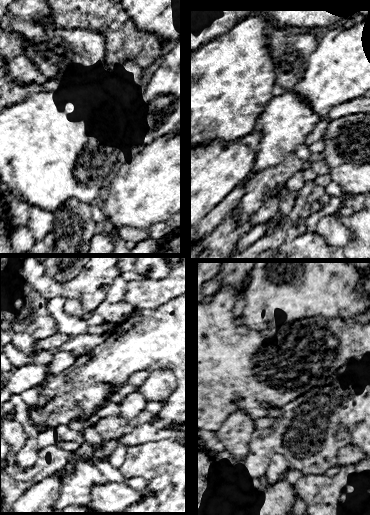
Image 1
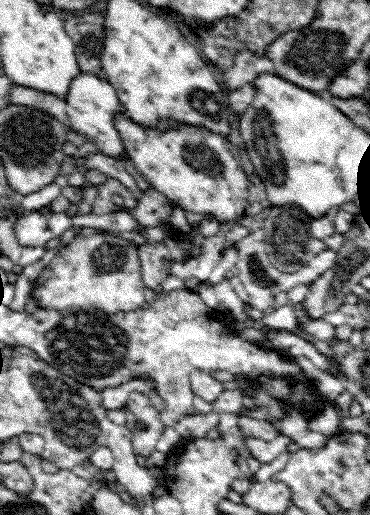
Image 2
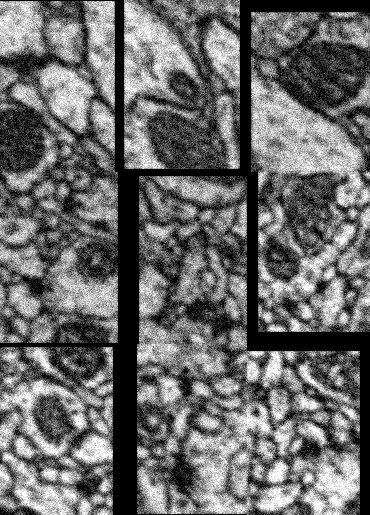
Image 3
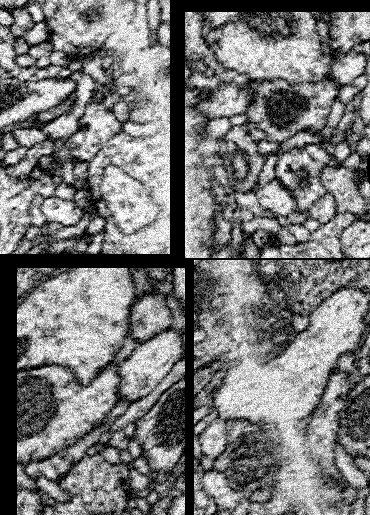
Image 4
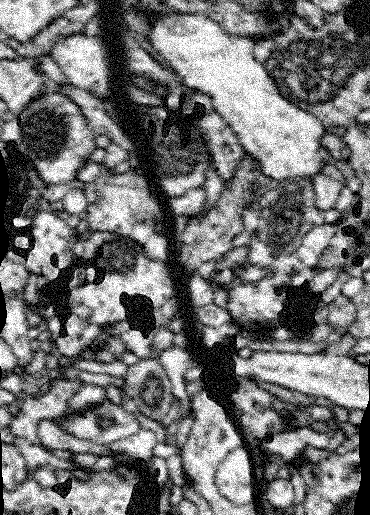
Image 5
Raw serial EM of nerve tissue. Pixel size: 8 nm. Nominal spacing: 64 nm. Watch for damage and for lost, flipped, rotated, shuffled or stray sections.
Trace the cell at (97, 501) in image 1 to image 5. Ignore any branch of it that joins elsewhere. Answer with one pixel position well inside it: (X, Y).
(280, 494)

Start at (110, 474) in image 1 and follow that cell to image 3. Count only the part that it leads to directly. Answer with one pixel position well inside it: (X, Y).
(277, 473)

